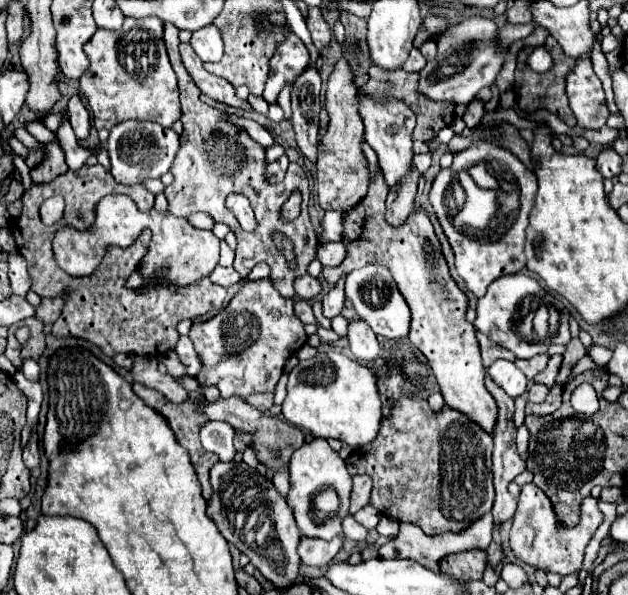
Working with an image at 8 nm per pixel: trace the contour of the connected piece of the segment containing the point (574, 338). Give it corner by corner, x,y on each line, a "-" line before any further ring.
571,317
569,323
571,323
571,343
567,345
567,351
563,355
563,365
561,365
561,371
559,371
557,381
555,381
557,385
565,385
565,381
569,379
571,369
575,367
575,363
587,353
585,345
579,341
579,325
577,325
577,321

